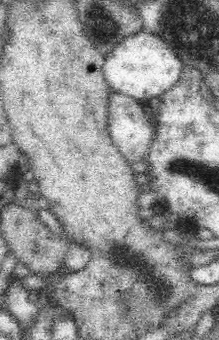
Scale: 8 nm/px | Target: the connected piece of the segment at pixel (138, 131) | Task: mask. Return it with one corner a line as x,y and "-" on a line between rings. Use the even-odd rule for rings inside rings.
111,90
107,128
111,140
129,162
147,161
154,130
140,101

